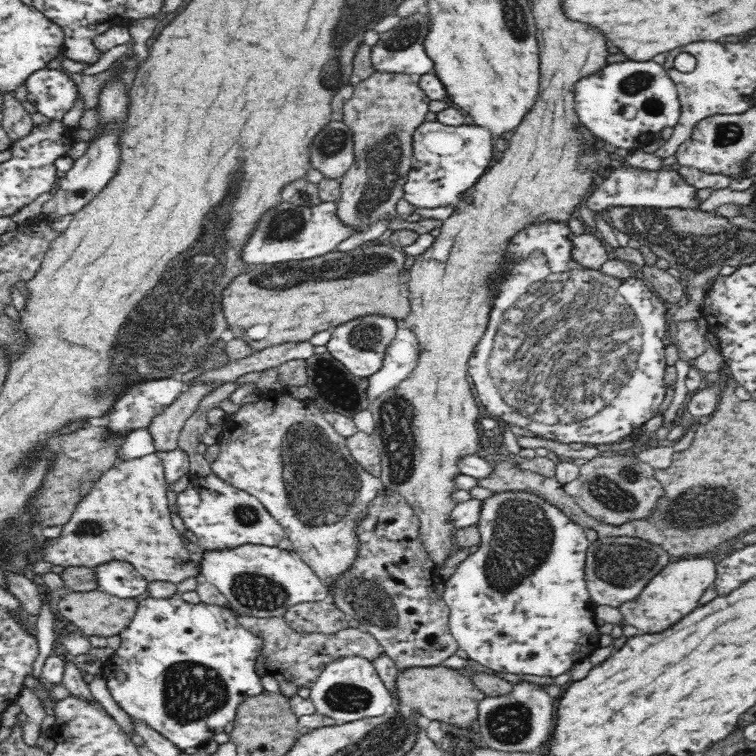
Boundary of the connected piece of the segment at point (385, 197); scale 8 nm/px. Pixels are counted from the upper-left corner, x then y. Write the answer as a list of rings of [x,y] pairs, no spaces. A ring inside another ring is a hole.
[[[374,71],[368,78],[354,86],[354,94],[344,104],[344,123],[354,133],[354,155],[356,162],[341,176],[341,197],[337,200],[337,213],[342,222],[356,227],[358,233],[382,219],[397,216],[396,203],[402,199],[406,176],[410,173],[413,156],[414,132],[426,121],[429,112],[430,97],[422,91],[419,75],[405,72]]]

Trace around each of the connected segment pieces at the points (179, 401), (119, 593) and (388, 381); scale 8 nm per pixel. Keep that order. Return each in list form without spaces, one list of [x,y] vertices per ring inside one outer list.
[[[199,377],[189,380],[184,392],[149,424],[155,449],[160,452],[178,449],[178,437],[185,422],[198,410],[199,402],[224,383],[221,380],[205,382]]]
[[[112,561],[96,568],[98,589],[117,598],[136,598],[146,592],[148,582],[127,562]]]
[[[400,325],[394,340],[386,349],[382,370],[369,378],[369,400],[374,400],[376,396],[394,388],[408,377],[417,366],[419,354],[416,335],[409,328]]]

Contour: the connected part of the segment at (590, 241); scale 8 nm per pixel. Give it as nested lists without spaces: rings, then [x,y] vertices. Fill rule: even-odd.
[[[583,233],[571,242],[572,260],[592,270],[601,270],[601,266],[608,260],[608,252],[602,245],[601,237]]]

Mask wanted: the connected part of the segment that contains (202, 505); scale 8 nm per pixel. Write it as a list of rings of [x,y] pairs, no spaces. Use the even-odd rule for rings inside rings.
[[[213,471],[206,476],[192,473],[188,487],[178,493],[176,498],[178,516],[184,521],[185,528],[196,534],[196,543],[204,552],[238,549],[249,544],[276,547],[280,540],[287,538],[287,532],[282,528],[282,525],[269,513],[269,510],[266,510],[258,498],[248,494],[245,490],[232,486]]]

